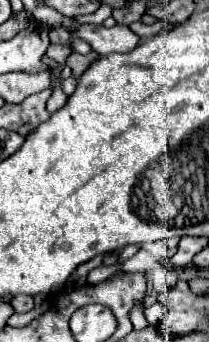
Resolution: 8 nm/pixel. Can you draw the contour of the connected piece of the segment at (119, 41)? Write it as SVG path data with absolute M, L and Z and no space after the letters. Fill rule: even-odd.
M115 24L113 28L105 26L79 26L75 30L79 38L89 42L89 46L99 54L111 54L111 52L131 52L139 44L139 36L129 30L129 26Z

